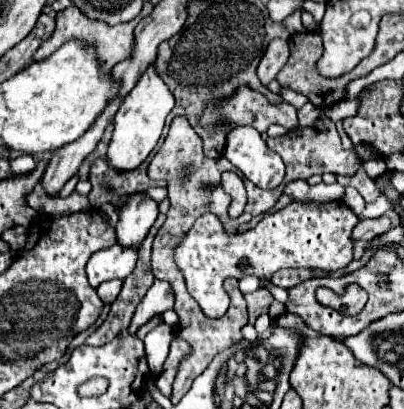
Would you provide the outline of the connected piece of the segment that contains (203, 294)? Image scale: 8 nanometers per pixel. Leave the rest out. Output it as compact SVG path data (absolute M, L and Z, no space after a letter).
M331 201L323 205L315 203L289 203L281 211L265 213L265 217L245 233L225 235L223 226L213 213L201 215L185 237L173 247L173 259L185 277L187 291L197 299L205 315L217 317L227 307L227 293L223 281L227 277L241 279L245 275L257 275L263 285L271 283L273 273L285 267L339 271L353 259L351 229L359 217L343 203Z

